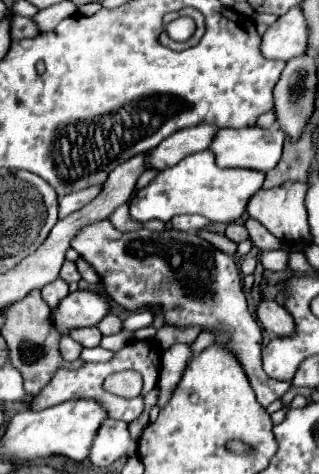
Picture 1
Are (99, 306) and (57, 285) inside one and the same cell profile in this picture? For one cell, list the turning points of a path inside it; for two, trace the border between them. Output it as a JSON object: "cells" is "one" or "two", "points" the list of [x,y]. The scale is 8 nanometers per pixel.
{"cells":"two","points":[[53,311],[60,305],[60,302],[64,300],[64,298],[66,298],[66,296],[69,293]]}

